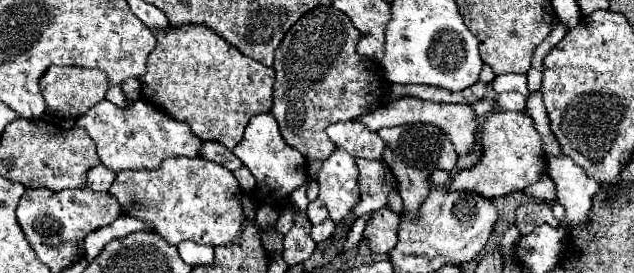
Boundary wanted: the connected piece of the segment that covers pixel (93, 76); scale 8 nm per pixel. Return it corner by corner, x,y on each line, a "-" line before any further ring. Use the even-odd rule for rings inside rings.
51,66
47,68
47,74
43,74
43,80
39,80
39,88
43,92
49,116
59,120
75,120
105,98
107,76
101,70
91,70
91,68

